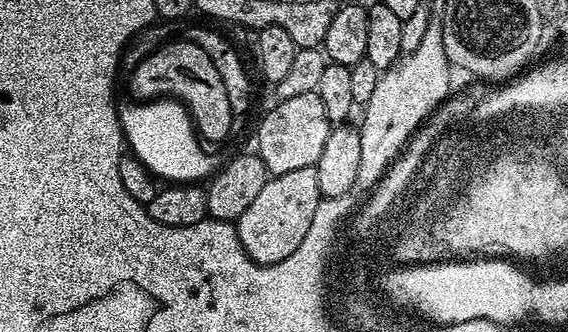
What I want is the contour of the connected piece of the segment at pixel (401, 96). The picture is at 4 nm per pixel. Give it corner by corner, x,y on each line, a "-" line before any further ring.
432,18
428,22
424,38
420,38
420,46
405,53
393,66
379,75
376,91
361,109
360,170
356,170
355,193
369,194
377,186
389,170
390,164
402,154
402,149
413,133
429,119
435,108
451,95
452,65
445,56
441,28
441,19

